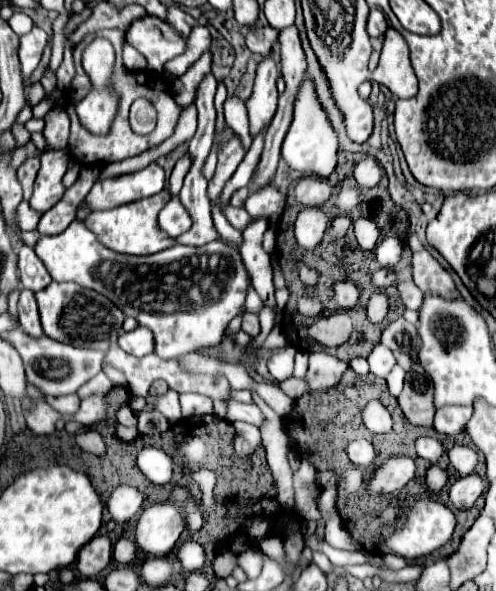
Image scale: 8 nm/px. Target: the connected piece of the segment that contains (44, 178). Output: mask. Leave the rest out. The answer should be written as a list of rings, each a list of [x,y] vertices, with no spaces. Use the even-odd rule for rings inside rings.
[[[68,149],[46,151],[41,155],[41,170],[35,180],[35,190],[29,200],[31,208],[37,212],[47,212],[61,200],[65,188],[61,186],[61,178],[67,172],[71,155]]]

